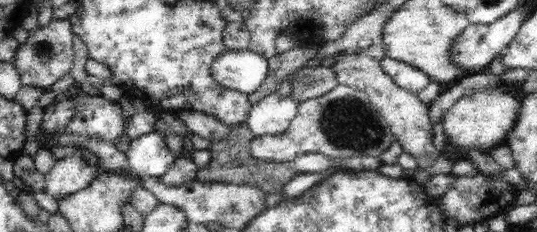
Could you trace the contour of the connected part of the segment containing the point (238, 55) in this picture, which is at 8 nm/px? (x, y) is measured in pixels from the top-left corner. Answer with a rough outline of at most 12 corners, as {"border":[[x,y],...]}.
{"border":[[249,49],[223,51],[211,79],[242,94],[256,92],[268,59]]}

